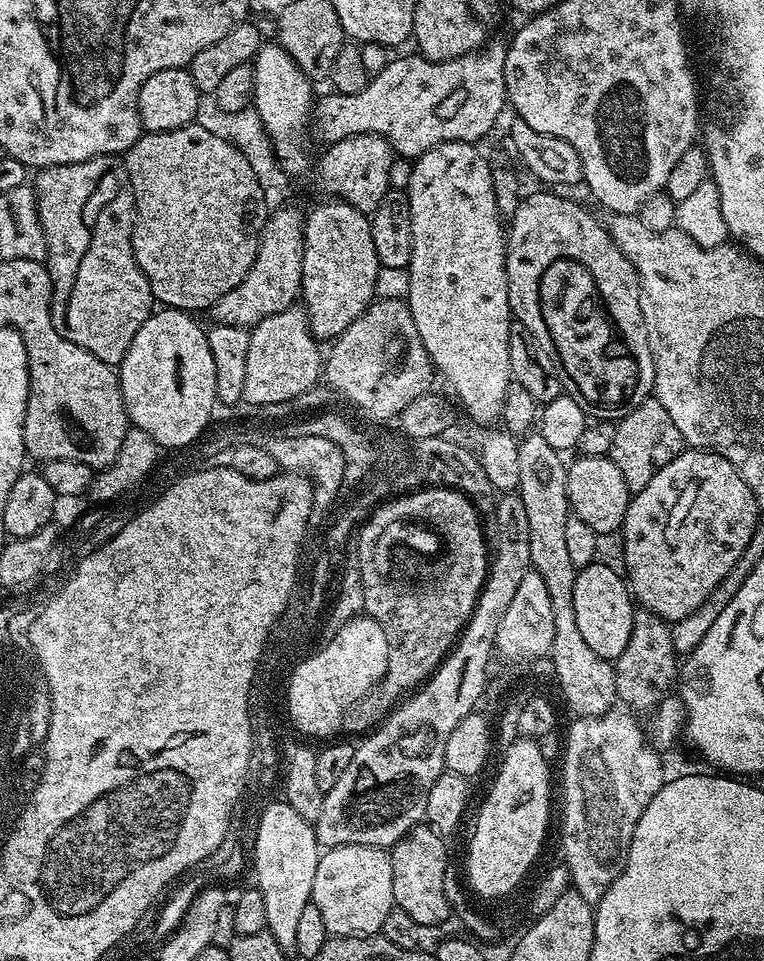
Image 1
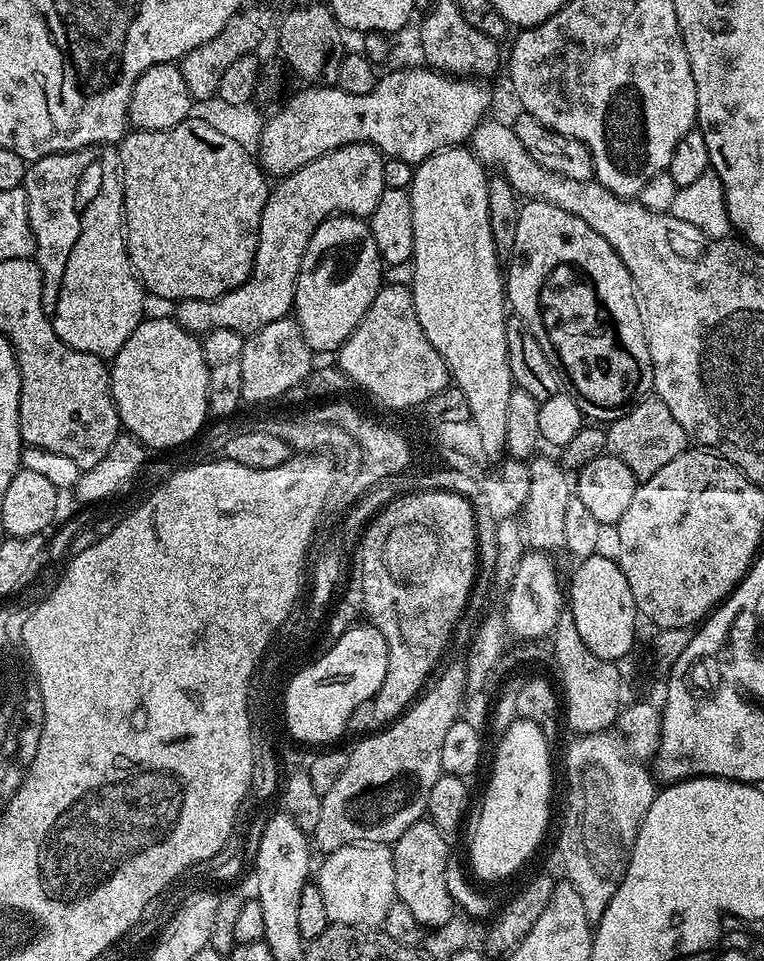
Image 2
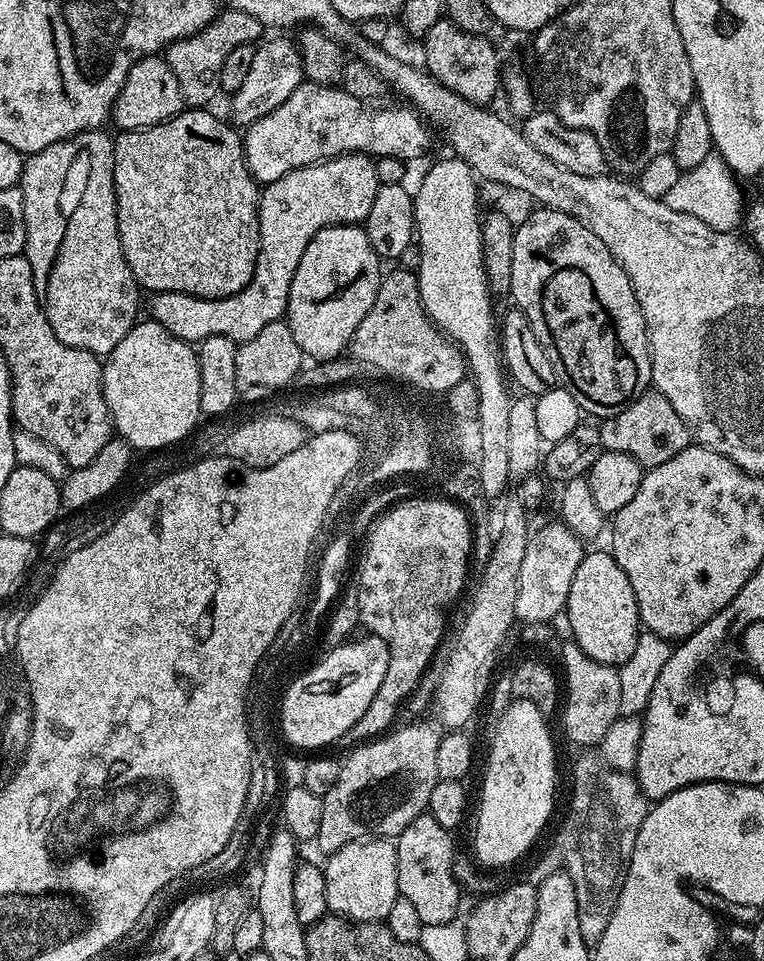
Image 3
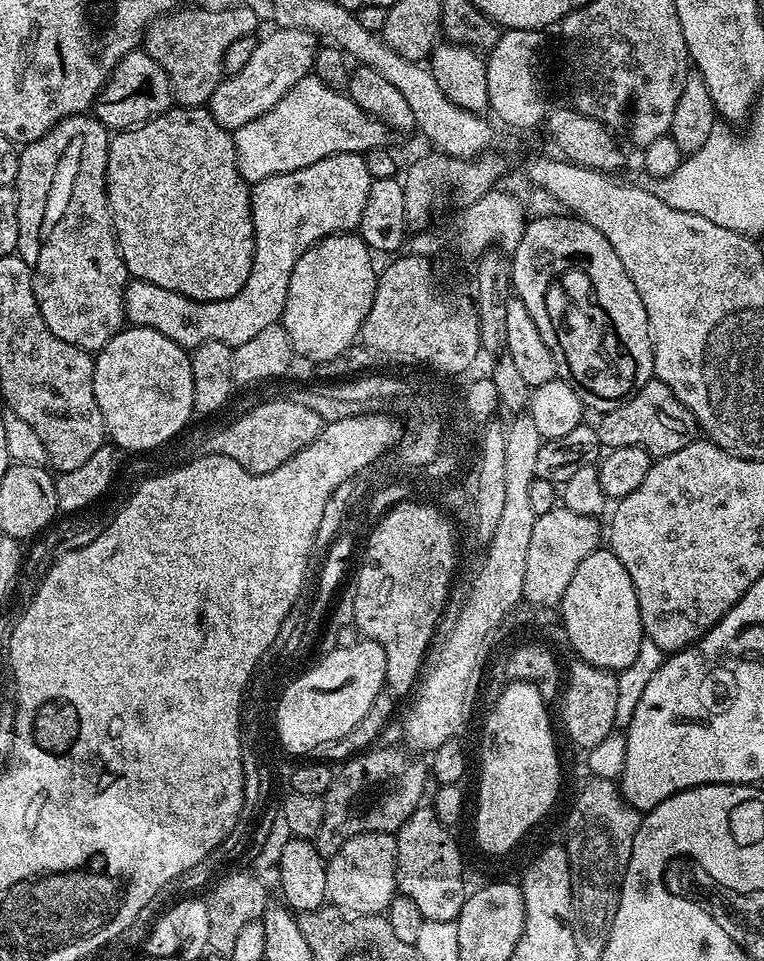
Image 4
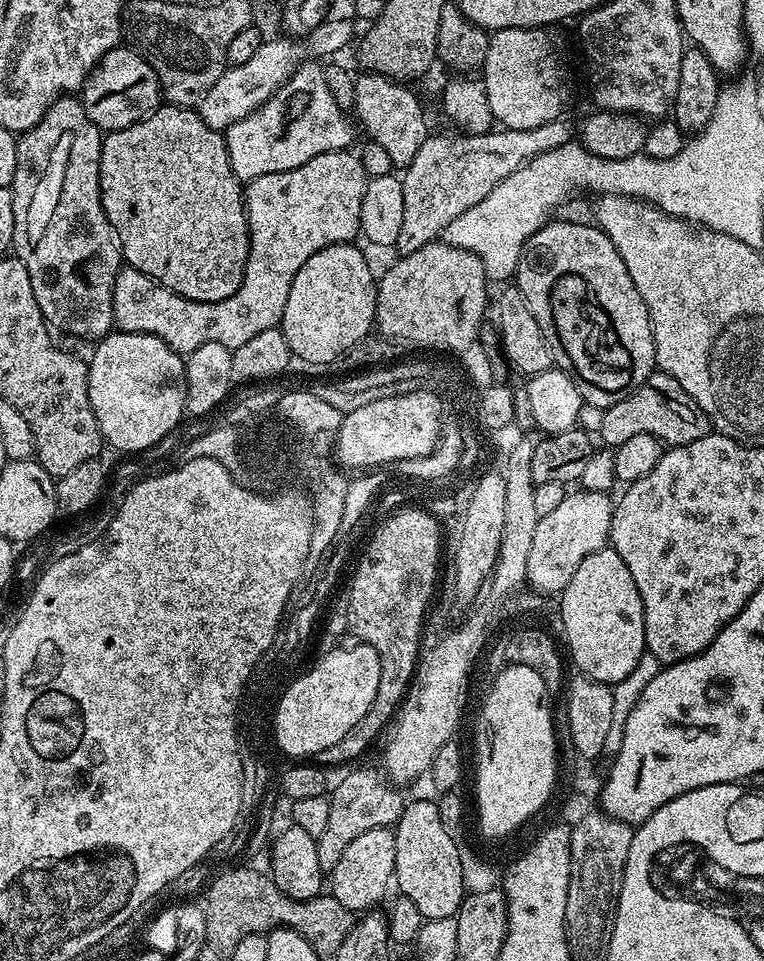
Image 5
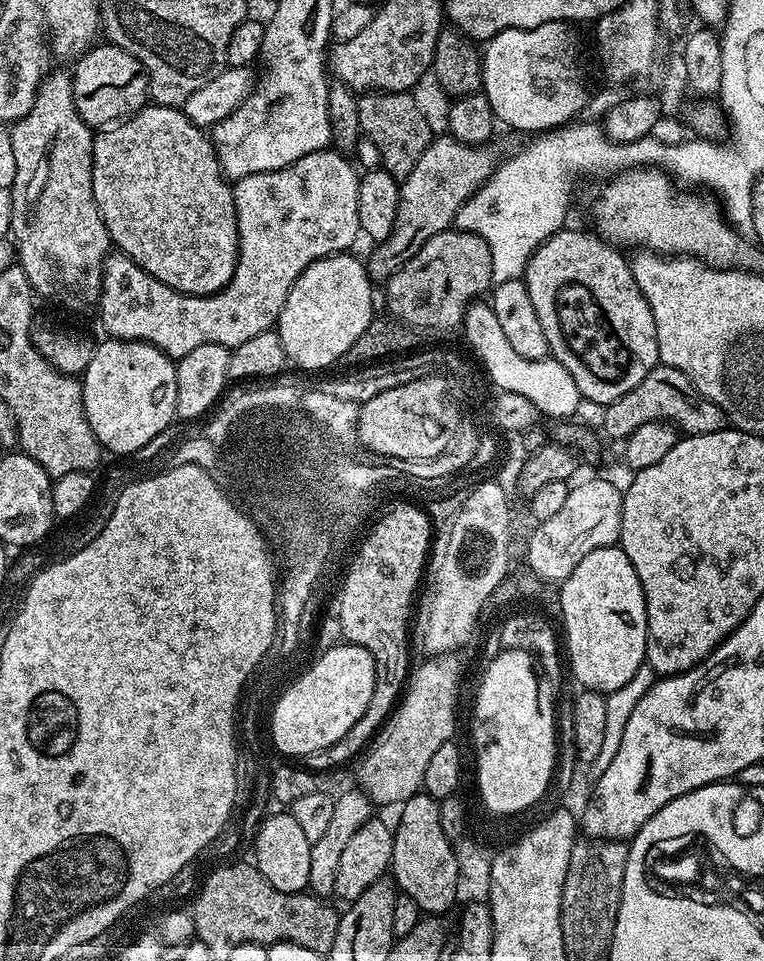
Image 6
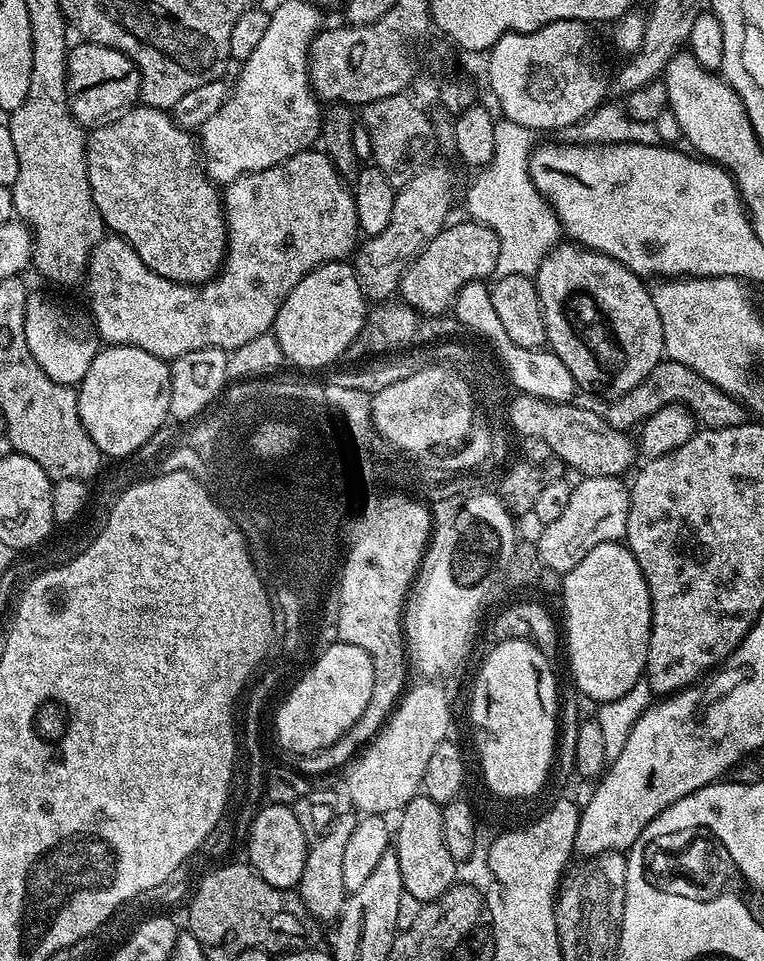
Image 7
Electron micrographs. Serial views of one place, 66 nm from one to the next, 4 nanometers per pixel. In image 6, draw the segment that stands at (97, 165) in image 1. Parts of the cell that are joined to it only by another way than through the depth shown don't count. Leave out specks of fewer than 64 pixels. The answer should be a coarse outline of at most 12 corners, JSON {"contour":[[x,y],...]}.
{"contour":[[49,71],[11,125],[11,239],[33,293],[100,303],[93,129]]}

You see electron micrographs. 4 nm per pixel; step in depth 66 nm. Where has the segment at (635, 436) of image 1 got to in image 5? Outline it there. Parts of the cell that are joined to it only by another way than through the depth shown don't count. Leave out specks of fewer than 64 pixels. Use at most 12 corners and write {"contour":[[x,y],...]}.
{"contour":[[670,374],[603,409],[600,436],[613,449],[654,434],[687,446],[710,418]]}

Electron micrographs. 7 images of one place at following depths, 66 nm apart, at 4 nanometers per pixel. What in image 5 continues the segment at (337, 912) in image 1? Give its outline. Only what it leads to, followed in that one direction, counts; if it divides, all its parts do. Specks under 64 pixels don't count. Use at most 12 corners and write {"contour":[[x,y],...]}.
{"contour":[[392,828],[358,834],[330,873],[346,910],[375,909],[396,875]]}

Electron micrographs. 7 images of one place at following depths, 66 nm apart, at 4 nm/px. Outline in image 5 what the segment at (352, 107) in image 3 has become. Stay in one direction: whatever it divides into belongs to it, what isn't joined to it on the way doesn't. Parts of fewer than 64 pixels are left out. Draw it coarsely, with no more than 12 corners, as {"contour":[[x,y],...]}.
{"contour":[[301,64],[224,129],[241,182],[353,147],[324,68]]}

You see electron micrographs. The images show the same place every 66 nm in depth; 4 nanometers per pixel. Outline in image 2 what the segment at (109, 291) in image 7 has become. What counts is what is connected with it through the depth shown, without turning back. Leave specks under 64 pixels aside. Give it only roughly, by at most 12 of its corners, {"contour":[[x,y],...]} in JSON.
{"contour":[[351,144],[277,179],[247,282],[179,301],[193,334],[251,334],[293,311],[309,238],[371,217],[385,156]]}

